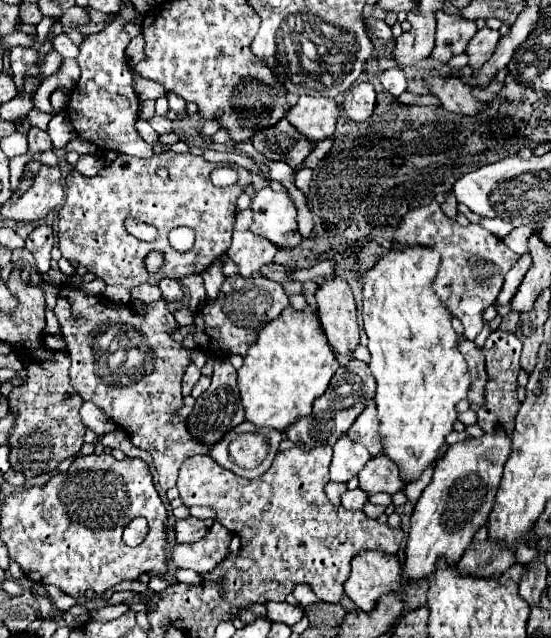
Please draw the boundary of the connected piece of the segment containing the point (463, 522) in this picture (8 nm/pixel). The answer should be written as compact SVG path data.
M497 432L453 444L447 448L445 456L437 460L433 480L423 490L411 516L411 532L405 548L407 560L403 566L403 574L407 578L421 580L433 574L439 556L443 556L451 566L461 560L465 548L473 542L473 534L487 524L509 452L509 436L505 432Z

